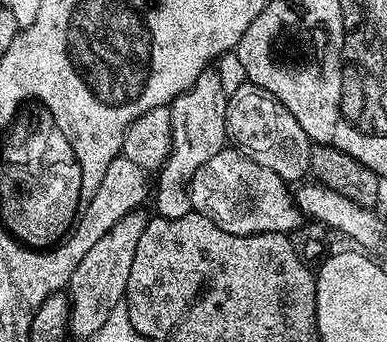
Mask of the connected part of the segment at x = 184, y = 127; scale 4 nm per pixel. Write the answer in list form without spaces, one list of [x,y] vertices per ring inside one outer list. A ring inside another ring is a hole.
[[[206,70],[186,92],[176,96],[172,104],[168,105],[171,114],[171,150],[169,151],[168,160],[160,169],[159,175],[161,177],[158,180],[156,177],[155,180],[155,200],[157,196],[157,210],[155,212],[157,216],[166,216],[168,220],[183,218],[183,214],[187,214],[191,210],[189,207],[189,177],[193,175],[195,170],[199,170],[199,166],[203,166],[203,162],[215,158],[215,154],[219,154],[227,144],[225,134],[226,99],[227,93],[219,82],[217,71]]]

